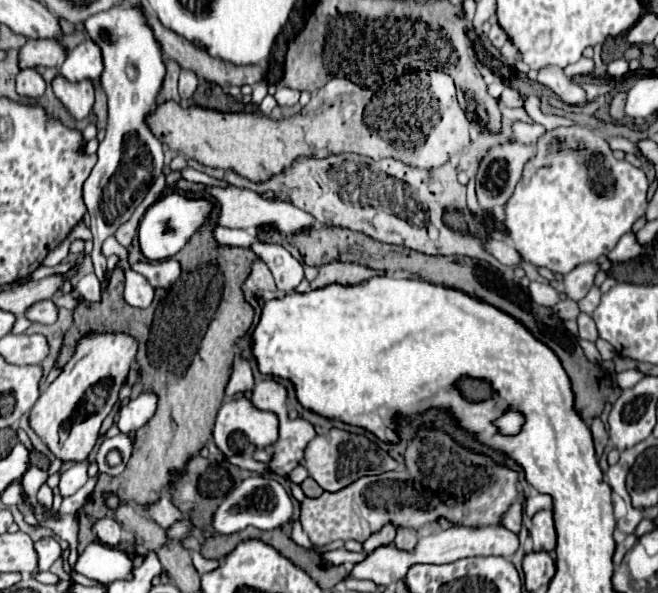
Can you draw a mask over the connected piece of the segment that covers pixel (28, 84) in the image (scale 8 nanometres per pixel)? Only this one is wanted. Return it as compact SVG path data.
M22 68L16 76L16 92L28 98L40 98L44 94L46 82L34 68Z

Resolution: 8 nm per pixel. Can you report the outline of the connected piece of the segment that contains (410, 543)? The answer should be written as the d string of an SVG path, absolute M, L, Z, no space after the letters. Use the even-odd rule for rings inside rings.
M404 526L398 528L398 534L396 534L396 538L394 538L394 544L396 544L398 548L410 550L410 548L416 546L416 542L418 542L418 530L414 530L414 528L404 528Z

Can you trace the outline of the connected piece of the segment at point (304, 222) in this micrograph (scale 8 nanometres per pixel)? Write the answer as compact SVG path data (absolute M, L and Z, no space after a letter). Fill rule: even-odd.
M182 180L176 184L178 190L192 190L192 192L210 192L210 196L214 198L216 206L218 206L218 224L220 226L228 226L228 228L256 228L256 226L262 226L262 224L274 224L278 228L280 234L294 234L306 226L312 226L314 224L314 218L308 214L308 212L302 212L298 210L296 206L288 204L288 202L268 202L268 200L262 200L256 192L250 192L250 190L238 190L234 186L222 190L222 188L206 188L204 184L194 184L194 182L188 182L188 180Z

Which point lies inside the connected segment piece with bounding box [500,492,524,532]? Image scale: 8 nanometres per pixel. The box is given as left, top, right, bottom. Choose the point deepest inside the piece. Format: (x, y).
(512, 520)

